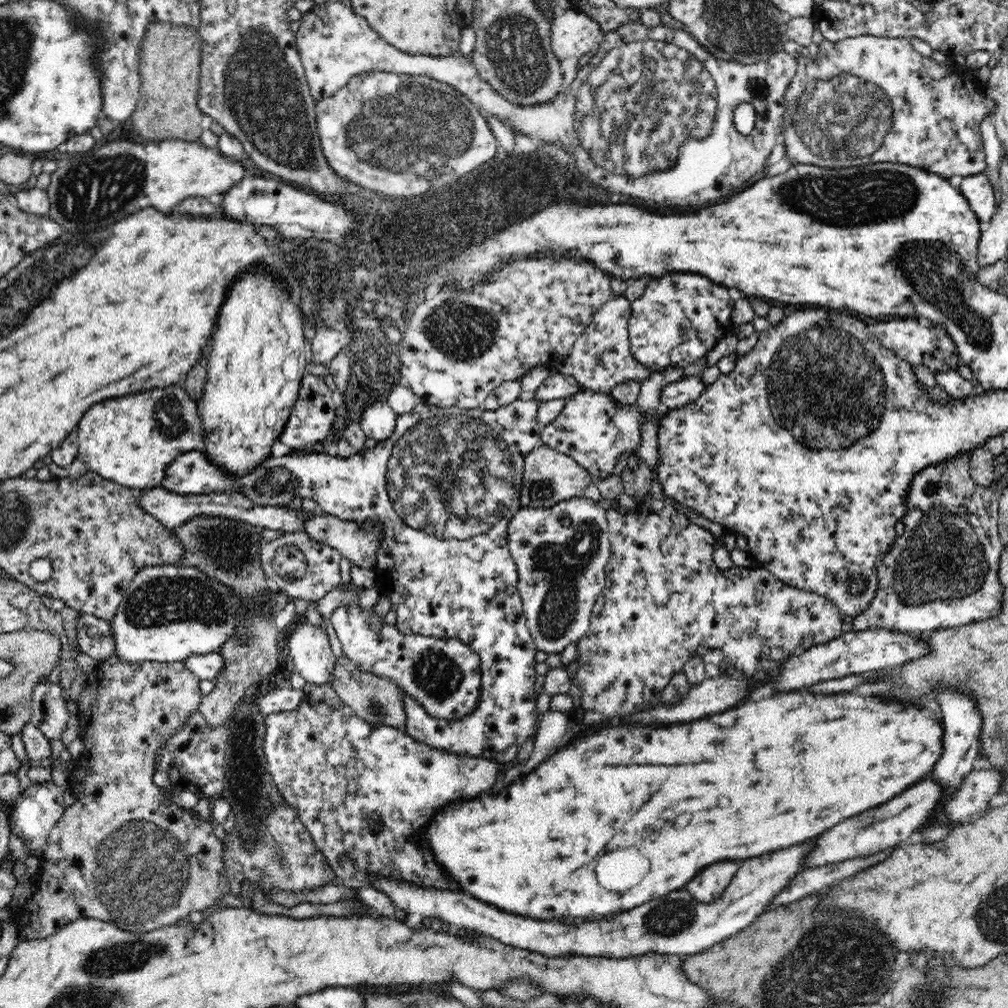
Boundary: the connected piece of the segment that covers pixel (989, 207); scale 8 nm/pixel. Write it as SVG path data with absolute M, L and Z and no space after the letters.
M984 172L963 177L959 189L970 203L970 208L976 213L978 222L991 220L997 207L996 194L992 182Z

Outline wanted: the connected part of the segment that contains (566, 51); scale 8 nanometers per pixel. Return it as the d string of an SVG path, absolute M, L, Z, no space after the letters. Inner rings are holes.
M572 8L559 11L551 20L550 44L558 61L569 57L581 58L598 48L601 28L596 20Z

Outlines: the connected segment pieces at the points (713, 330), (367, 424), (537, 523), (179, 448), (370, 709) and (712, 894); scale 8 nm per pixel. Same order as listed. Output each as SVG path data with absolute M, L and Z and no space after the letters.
M674 272L651 278L642 297L630 304L628 334L632 356L656 372L698 362L722 336L737 333L732 321L734 303L726 286L714 284L704 276Z
M378 402L364 408L359 422L362 430L374 440L386 440L396 428L397 414L387 402Z
M583 496L574 497L568 500L563 500L553 504L551 507L530 508L522 507L515 512L509 521L508 525L508 542L510 554L516 561L517 574L520 576L517 586L517 591L521 597L523 604L523 614L525 615L526 624L531 632L534 646L537 650L542 650L546 654L561 654L564 648L572 642L578 642L588 631L591 621L594 603L597 602L598 595L601 594L605 587L605 566L607 565L610 556L610 532L609 524L607 523L607 510L602 507L600 501L584 498Z
M168 386L94 404L78 424L78 457L90 471L131 489L160 486L170 462L185 452L205 452L199 407L184 388Z
M344 654L336 658L332 679L331 684L336 694L344 704L356 713L356 716L376 726L378 724L388 724L398 731L404 731L404 728L406 728L406 711L404 711L404 697L398 689L399 686L384 677L360 670L356 663Z
M736 862L710 864L706 866L706 870L698 874L698 878L685 884L684 889L696 902L710 904L710 900L716 900L718 896L722 896L722 892L728 888L738 870L739 866Z

